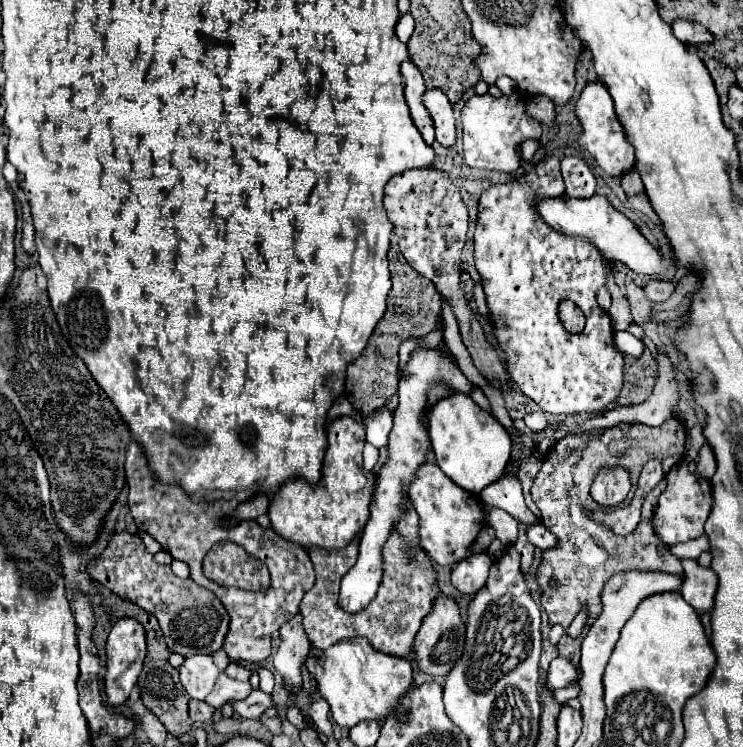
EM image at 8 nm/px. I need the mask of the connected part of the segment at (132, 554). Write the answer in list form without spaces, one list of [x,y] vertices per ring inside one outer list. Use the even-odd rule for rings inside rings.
[[[113,532],[107,548],[99,556],[89,558],[87,572],[117,596],[131,600],[153,614],[159,620],[171,652],[179,652],[187,658],[193,654],[213,654],[223,646],[229,632],[229,614],[225,606],[211,590],[195,584],[195,580],[179,578],[169,566],[157,564],[137,534]],[[183,610],[187,610],[187,614],[181,614]]]

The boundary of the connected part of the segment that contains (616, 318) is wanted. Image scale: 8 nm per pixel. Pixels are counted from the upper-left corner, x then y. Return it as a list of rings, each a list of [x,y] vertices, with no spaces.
[[[612,272],[607,278],[606,288],[609,288],[611,298],[613,298],[613,304],[609,308],[609,316],[613,320],[613,326],[631,326],[633,324],[633,316],[631,316],[631,310],[629,310],[631,306],[629,306],[625,294],[621,292],[621,288],[615,283]]]

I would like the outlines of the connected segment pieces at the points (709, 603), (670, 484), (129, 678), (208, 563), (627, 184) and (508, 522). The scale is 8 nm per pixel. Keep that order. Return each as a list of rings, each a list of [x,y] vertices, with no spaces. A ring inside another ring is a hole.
[[[682,559],[685,580],[681,586],[683,598],[697,610],[707,612],[713,608],[713,596],[717,592],[717,576],[713,568],[699,566],[697,560]]]
[[[679,460],[679,464],[675,464],[675,468],[671,468],[671,472],[667,472],[667,488],[659,496],[659,502],[655,508],[655,532],[657,532],[657,536],[669,546],[701,536],[703,524],[709,518],[711,506],[713,506],[711,482],[699,474],[693,474],[689,470],[687,460]]]
[[[133,618],[117,620],[113,630],[109,632],[105,650],[107,650],[105,692],[107,692],[109,704],[121,706],[129,698],[129,694],[131,694],[139,674],[141,674],[141,668],[143,668],[143,660],[145,660],[145,652],[147,652],[145,650],[145,630],[143,630],[143,626],[137,620],[133,620]]]
[[[221,542],[213,546],[203,562],[203,572],[209,580],[221,586],[235,586],[255,592],[265,592],[271,588],[269,570],[233,542]]]
[[[637,170],[629,172],[627,176],[623,176],[621,186],[623,186],[623,190],[625,190],[627,196],[635,196],[635,194],[643,194],[643,192],[645,192],[645,190],[643,190],[643,182],[641,182]]]
[[[483,502],[483,510],[485,510],[487,524],[493,526],[497,538],[499,538],[505,546],[513,544],[515,538],[517,538],[517,526],[519,526],[519,522],[517,522],[511,514],[507,514],[505,510],[493,508],[493,506],[489,506],[489,504],[485,504],[485,502]]]

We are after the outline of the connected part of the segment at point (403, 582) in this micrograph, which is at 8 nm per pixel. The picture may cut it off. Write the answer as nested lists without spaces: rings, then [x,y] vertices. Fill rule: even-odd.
[[[397,532],[391,534],[383,548],[383,582],[379,586],[377,598],[359,614],[347,614],[339,608],[338,598],[340,583],[343,576],[353,568],[357,560],[357,546],[359,536],[353,544],[347,548],[335,552],[335,550],[321,550],[311,548],[311,558],[315,564],[317,582],[315,586],[305,594],[301,602],[301,614],[303,614],[303,630],[307,630],[307,638],[313,648],[325,650],[341,640],[349,638],[367,638],[371,646],[383,654],[405,658],[411,652],[415,634],[423,622],[423,618],[429,614],[431,604],[435,600],[435,572],[431,568],[431,562],[427,560],[425,552],[417,552],[415,556],[407,558],[405,554],[405,542]]]

